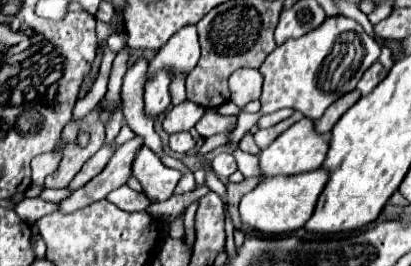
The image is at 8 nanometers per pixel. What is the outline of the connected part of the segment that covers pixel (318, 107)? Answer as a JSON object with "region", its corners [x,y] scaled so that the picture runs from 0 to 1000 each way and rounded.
{"region":[[[796,60],[791,83],[757,128],[742,128],[732,143],[703,143],[698,158],[674,173],[630,256],[640,263],[633,417],[620,429],[582,429],[577,481],[560,504],[557,534],[499,590],[513,609],[538,571],[567,575],[579,556],[579,534],[611,485],[613,459],[655,421],[684,406],[718,406],[757,451],[776,444],[820,368],[864,338],[883,271],[908,233],[917,233],[922,195],[927,188],[917,158],[898,128],[888,128],[883,98],[844,60]]]}

